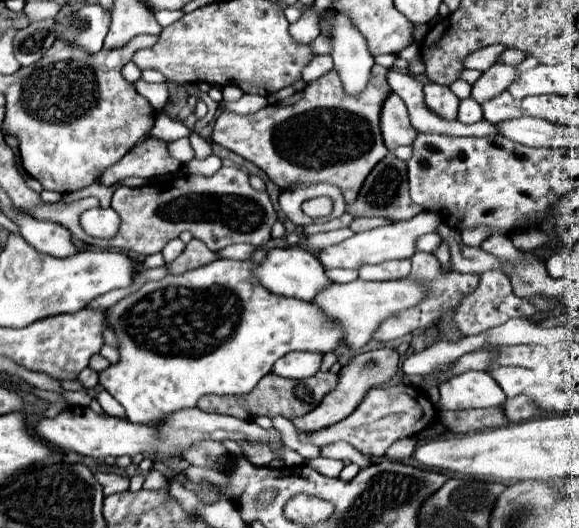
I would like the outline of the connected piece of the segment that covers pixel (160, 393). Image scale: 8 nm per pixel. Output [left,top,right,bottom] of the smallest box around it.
[99,259,341,425]

